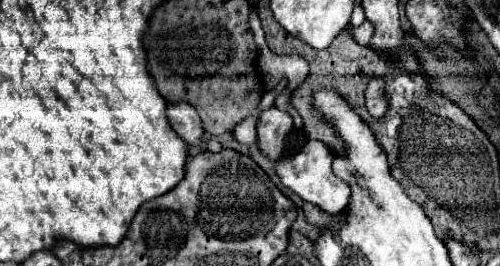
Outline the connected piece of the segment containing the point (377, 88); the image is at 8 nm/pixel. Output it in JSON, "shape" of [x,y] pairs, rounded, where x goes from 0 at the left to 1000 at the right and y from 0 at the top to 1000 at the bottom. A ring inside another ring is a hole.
{"shape":[[[746,301],[734,323],[734,414],[750,444],[762,444],[774,421],[774,368],[766,353],[766,308],[762,301]]]}

